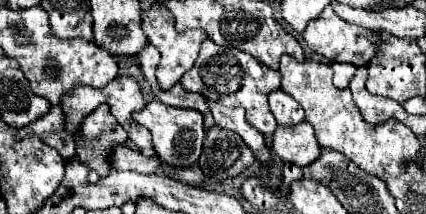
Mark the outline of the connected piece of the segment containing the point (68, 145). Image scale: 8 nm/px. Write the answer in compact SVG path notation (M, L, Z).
M50 107L50 111L34 121L30 127L24 127L16 133L16 139L26 139L26 137L40 137L46 145L54 147L64 161L70 161L74 157L74 135L64 131L64 115L60 107Z

